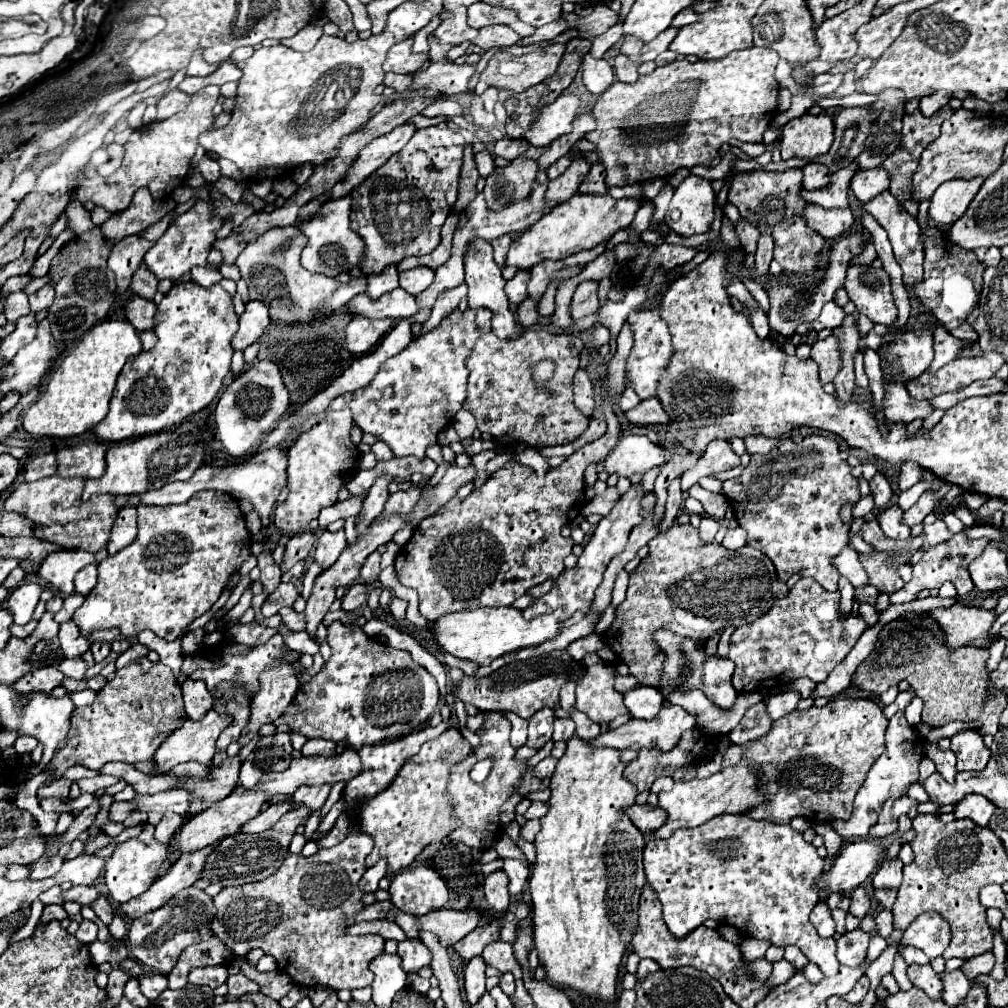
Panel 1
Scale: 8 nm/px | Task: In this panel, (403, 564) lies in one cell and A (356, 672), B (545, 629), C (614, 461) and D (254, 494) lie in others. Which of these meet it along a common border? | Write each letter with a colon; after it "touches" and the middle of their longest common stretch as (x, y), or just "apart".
A: apart
B: touches (471, 609)
C: touches (613, 448)
D: apart

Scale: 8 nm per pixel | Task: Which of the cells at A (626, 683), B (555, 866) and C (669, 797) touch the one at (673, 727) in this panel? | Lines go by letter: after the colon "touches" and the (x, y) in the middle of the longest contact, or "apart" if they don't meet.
A: apart
B: touches (602, 747)
C: apart

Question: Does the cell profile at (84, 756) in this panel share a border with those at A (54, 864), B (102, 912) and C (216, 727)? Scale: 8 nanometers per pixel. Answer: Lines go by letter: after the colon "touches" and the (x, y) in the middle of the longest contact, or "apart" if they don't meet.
A: apart
B: apart
C: touches (166, 737)

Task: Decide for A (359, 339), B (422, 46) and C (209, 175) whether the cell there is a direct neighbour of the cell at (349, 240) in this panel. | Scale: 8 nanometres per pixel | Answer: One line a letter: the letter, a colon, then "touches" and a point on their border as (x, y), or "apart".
A: apart
B: apart
C: apart

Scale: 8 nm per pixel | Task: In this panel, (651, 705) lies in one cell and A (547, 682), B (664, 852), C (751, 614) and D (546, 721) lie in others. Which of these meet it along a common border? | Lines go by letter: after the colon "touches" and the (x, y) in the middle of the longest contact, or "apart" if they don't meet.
A: apart
B: apart
C: touches (649, 685)
D: apart

